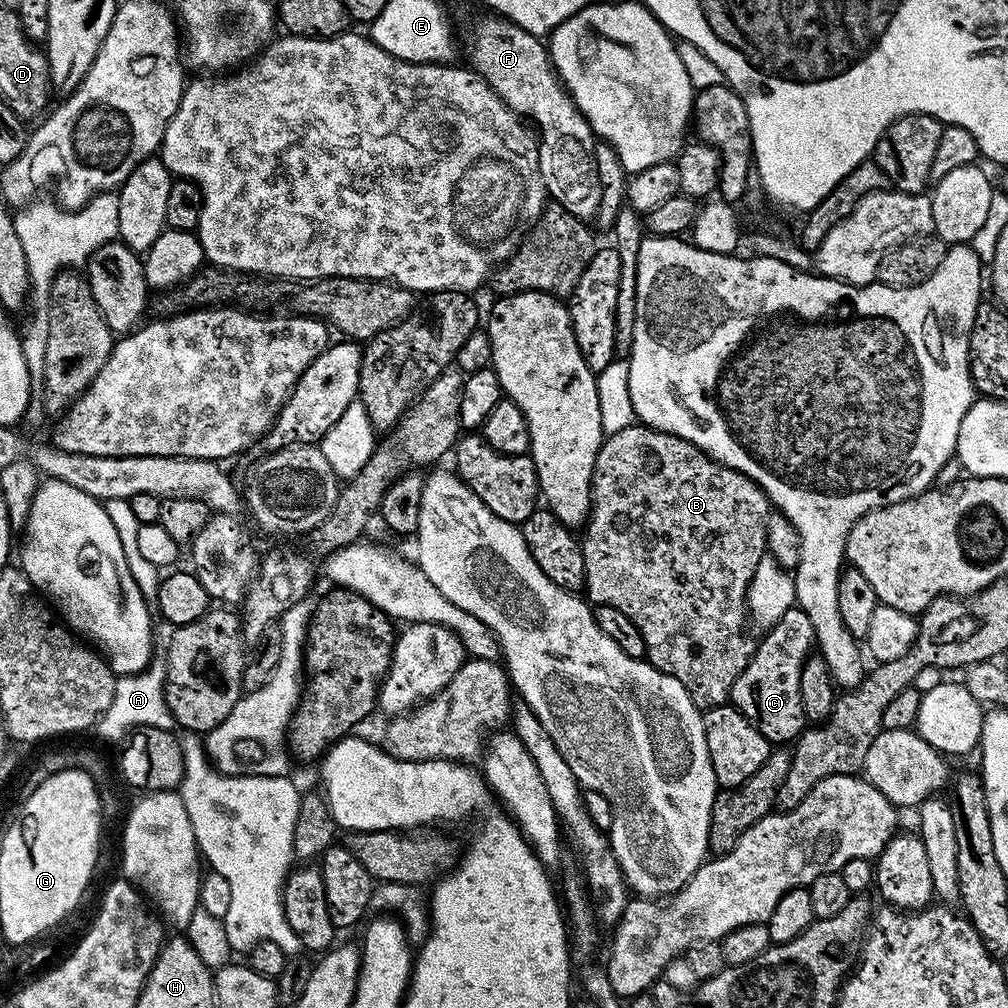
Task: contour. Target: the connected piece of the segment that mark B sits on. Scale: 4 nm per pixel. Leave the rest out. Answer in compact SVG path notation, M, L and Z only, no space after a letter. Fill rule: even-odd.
M633 422L622 430L605 435L604 443L600 445L596 455L592 475L592 511L588 513L588 519L583 525L580 540L582 558L586 566L583 591L593 605L614 606L614 610L622 610L622 614L626 614L626 618L630 618L630 622L638 626L648 663L653 664L658 671L665 672L667 676L678 678L678 682L686 686L694 706L698 709L707 710L727 705L738 674L746 670L750 658L756 653L757 641L751 640L744 633L744 620L746 624L748 583L750 578L754 578L754 570L758 570L758 562L766 555L768 546L766 518L769 511L768 495L746 474L727 468L725 464L719 464L717 460L713 460L701 448L690 442L669 432L659 432L656 428L649 428L646 424Z

